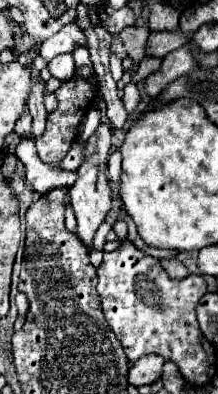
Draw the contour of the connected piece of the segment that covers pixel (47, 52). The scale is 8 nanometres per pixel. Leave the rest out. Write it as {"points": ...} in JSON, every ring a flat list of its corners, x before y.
{"points":[[68,23,56,35,52,35,50,39,46,39,42,43,40,55,42,57,56,57,56,55,62,55,62,53,72,53,78,45,88,47,86,35,78,27,78,23]]}

